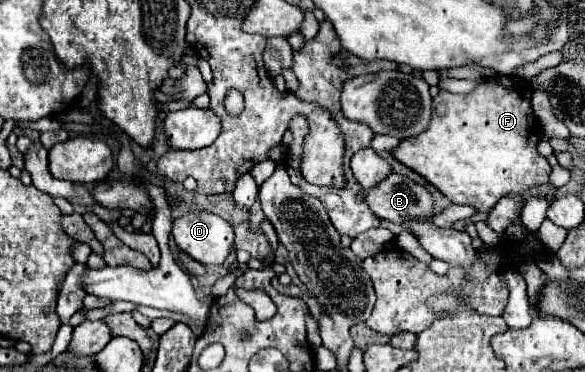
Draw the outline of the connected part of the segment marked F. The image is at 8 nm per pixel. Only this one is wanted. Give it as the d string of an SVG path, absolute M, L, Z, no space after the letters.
M494 76L482 80L470 94L452 94L448 90L440 90L434 98L434 112L428 130L416 138L402 140L392 154L396 160L434 184L450 202L470 204L478 212L488 212L504 194L516 194L524 186L548 182L550 178L552 166L536 152L536 144L542 138L542 128L532 114L530 98L532 88L526 84L524 78L518 76Z

